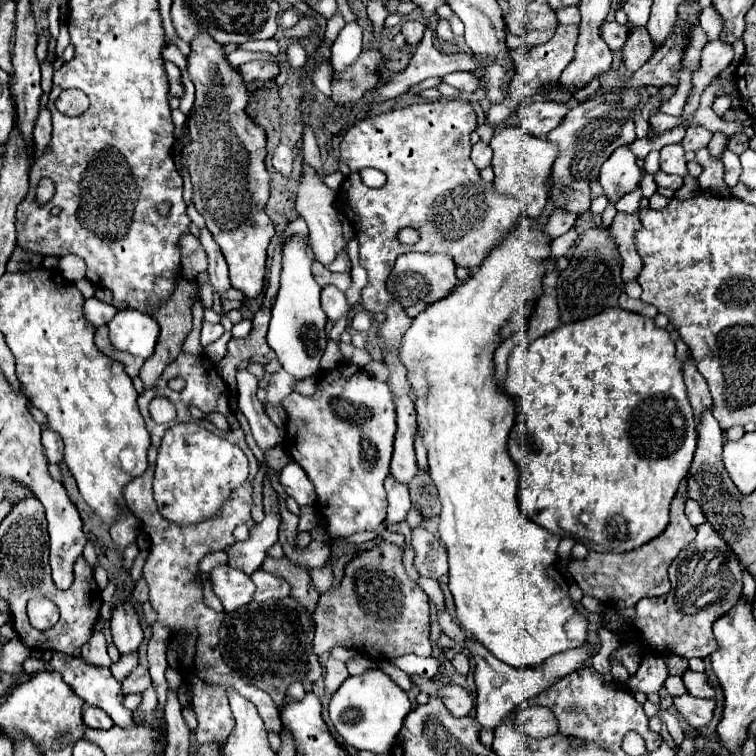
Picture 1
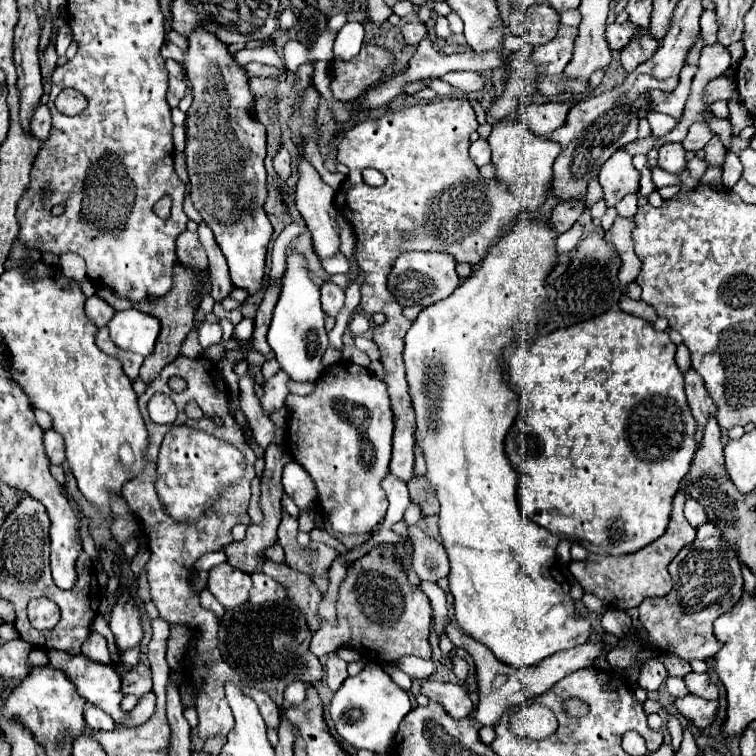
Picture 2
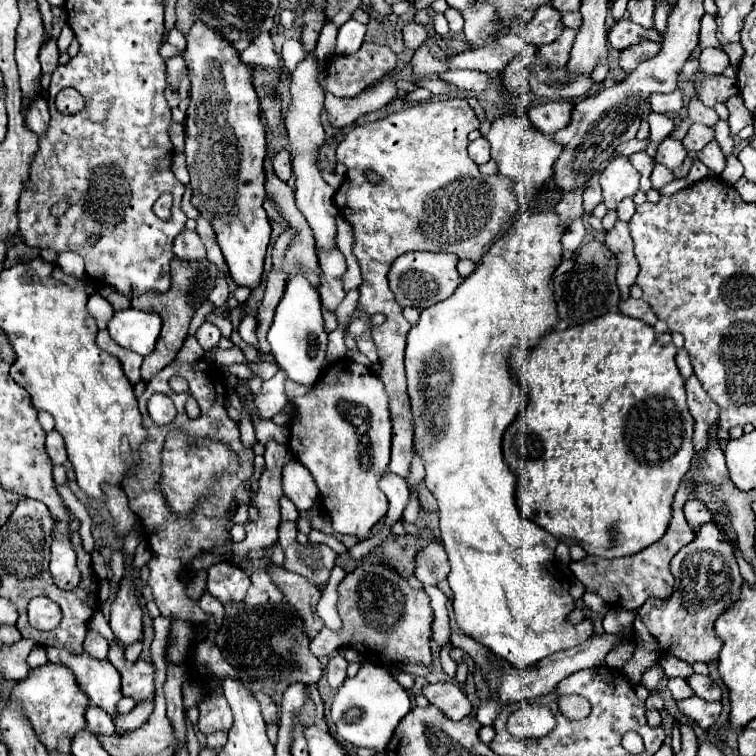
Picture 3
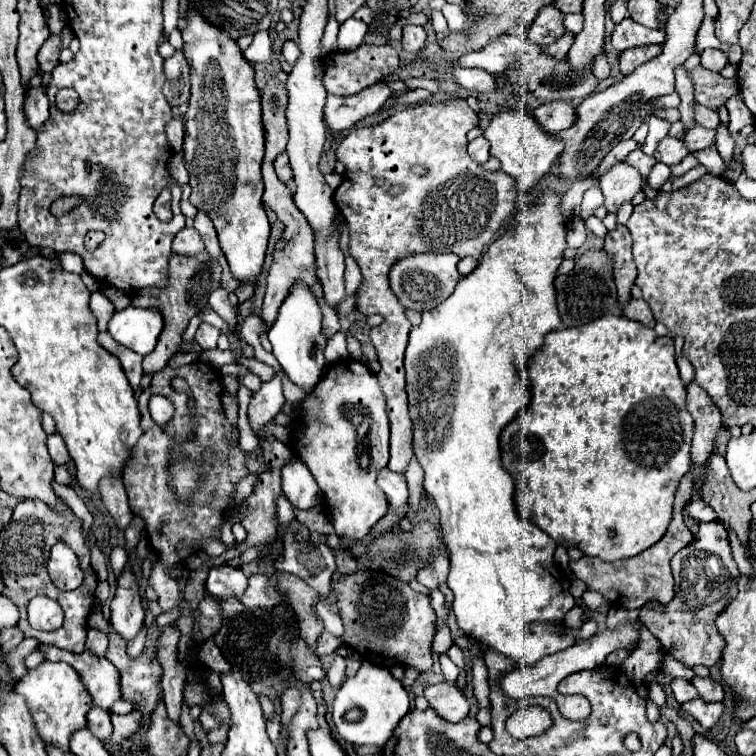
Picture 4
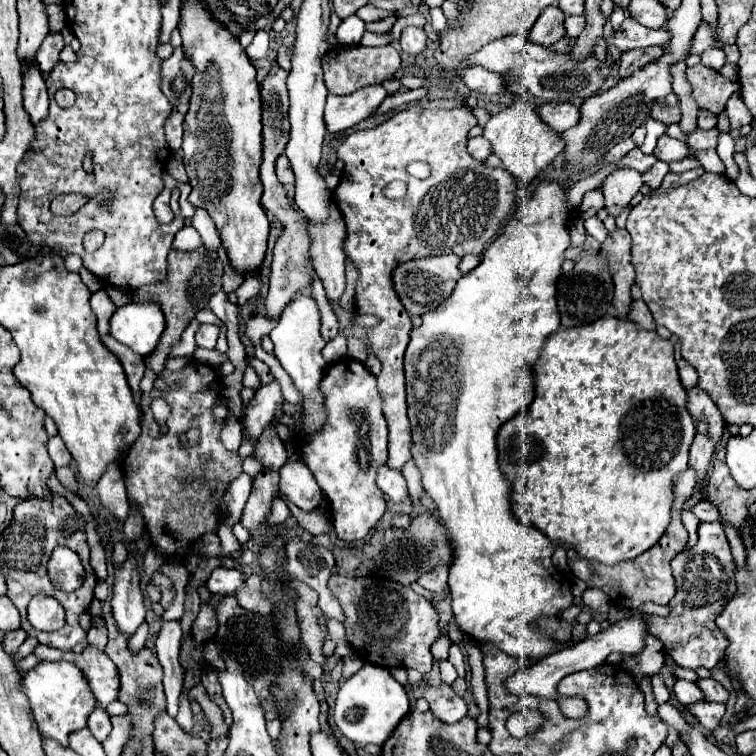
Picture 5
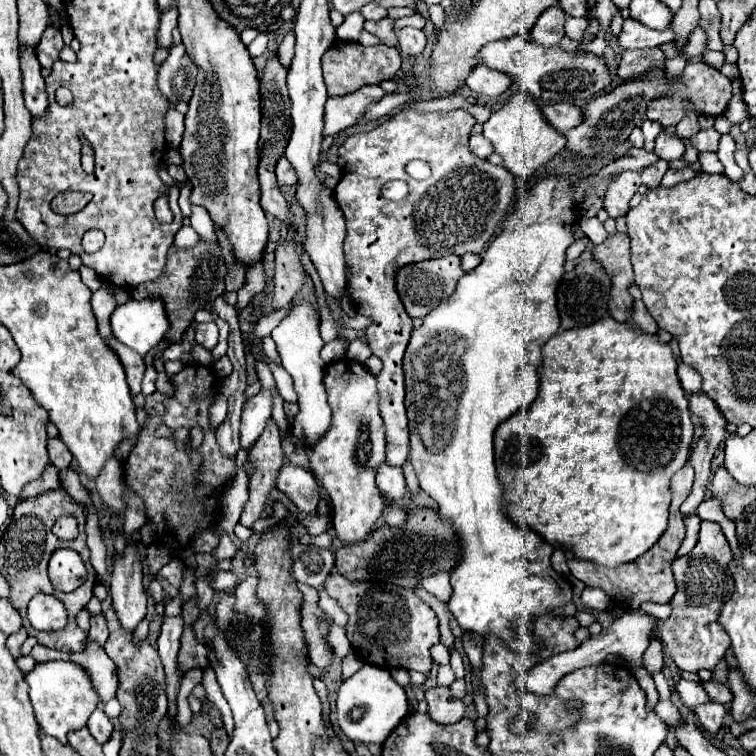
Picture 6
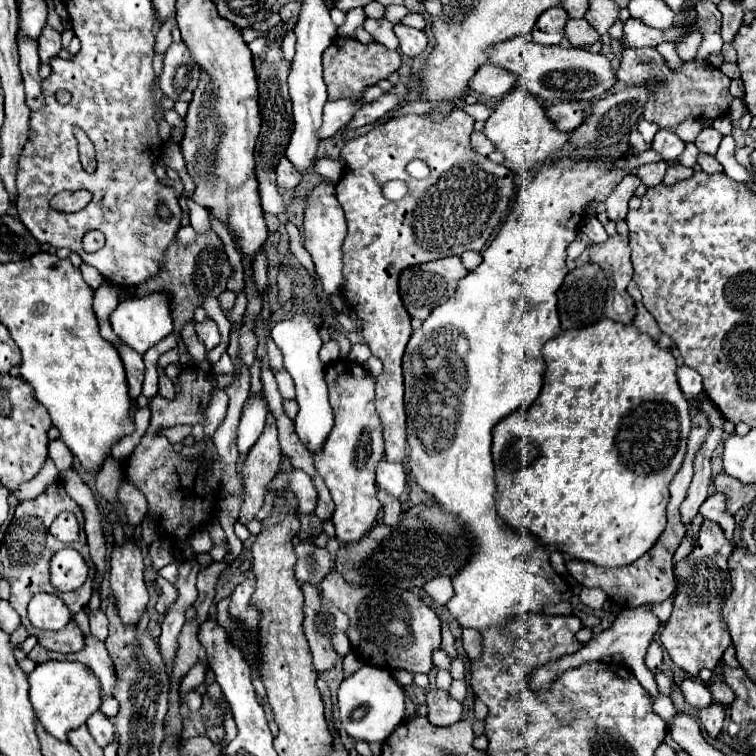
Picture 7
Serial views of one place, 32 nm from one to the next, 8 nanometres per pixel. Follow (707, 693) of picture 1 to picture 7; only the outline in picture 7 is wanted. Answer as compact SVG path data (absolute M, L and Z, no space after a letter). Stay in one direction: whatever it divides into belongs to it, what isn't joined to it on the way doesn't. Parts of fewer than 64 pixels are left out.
M722 680L710 682L710 684L708 684L708 690L712 692L712 698L714 698L714 702L718 702L718 704L728 706L728 704L732 704L732 700L734 700L734 692L732 692Z

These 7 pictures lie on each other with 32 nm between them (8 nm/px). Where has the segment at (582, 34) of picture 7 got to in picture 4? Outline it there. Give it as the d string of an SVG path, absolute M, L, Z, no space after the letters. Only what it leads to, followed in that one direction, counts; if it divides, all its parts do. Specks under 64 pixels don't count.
M566 14L566 16L564 16L564 26L566 26L566 30L570 30L570 32L574 32L574 34L578 34L578 32L582 30L582 24L584 24L582 14Z

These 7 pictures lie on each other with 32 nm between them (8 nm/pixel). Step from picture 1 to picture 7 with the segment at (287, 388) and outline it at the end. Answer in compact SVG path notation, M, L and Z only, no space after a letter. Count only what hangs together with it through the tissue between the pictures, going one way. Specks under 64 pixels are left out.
M256 394L250 396L242 408L242 418L240 418L240 426L238 426L238 452L246 454L250 452L250 448L256 444L260 432L264 430L266 418L270 414L268 408L268 400L264 394Z

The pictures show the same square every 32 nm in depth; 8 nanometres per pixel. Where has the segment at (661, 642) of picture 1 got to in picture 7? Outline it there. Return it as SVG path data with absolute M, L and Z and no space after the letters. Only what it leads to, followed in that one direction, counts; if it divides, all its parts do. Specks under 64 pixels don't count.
M704 520L694 550L682 562L674 564L678 594L674 596L672 616L660 630L660 642L672 662L692 676L696 676L702 668L714 670L718 660L722 660L724 656L724 650L732 644L724 622L720 622L722 604L728 598L728 592L732 592L732 580L728 570L730 554L732 544L726 540L722 528L716 522Z

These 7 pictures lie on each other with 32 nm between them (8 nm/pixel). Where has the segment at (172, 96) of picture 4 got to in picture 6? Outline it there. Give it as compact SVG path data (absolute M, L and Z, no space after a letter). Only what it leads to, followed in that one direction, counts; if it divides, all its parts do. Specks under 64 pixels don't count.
M172 46L170 56L162 62L158 72L158 86L160 92L172 102L188 102L194 88L194 78L198 74L198 68L188 58L184 46Z

